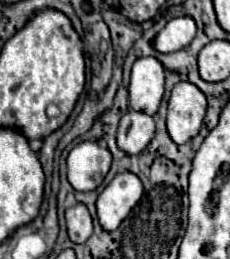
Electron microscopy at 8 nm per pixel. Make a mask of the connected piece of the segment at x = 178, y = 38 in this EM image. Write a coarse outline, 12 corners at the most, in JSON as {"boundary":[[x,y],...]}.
{"boundary":[[174,17],[156,35],[156,49],[172,53],[196,35],[192,17]]}

